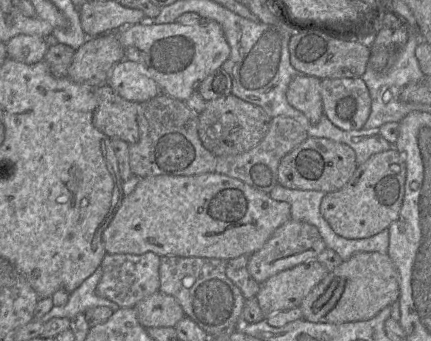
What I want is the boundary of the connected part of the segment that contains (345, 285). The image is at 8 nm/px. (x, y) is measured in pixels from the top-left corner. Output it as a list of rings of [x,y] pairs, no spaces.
[[[361,252],[343,261],[306,296],[299,308],[303,319],[313,323],[349,323],[366,321],[376,316],[399,298],[398,275],[388,254]]]

